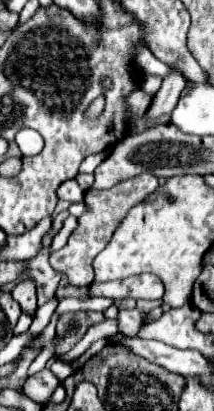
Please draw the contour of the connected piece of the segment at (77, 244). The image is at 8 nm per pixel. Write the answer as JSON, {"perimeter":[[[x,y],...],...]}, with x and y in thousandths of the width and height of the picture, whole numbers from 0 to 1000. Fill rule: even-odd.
{"perimeter":[[[664,421],[654,431],[617,431],[598,440],[570,440],[495,465],[402,465],[393,489],[421,499],[421,513],[364,533],[364,552],[327,572],[308,601],[290,601],[290,611],[262,611],[234,620],[243,655],[262,655],[271,664],[299,664],[318,674],[327,693],[355,693],[355,698],[421,693],[439,679],[430,630],[505,596],[533,557],[561,547],[561,538],[589,528],[589,518],[626,499],[673,489],[729,455],[738,455],[738,436],[701,421]]]}

